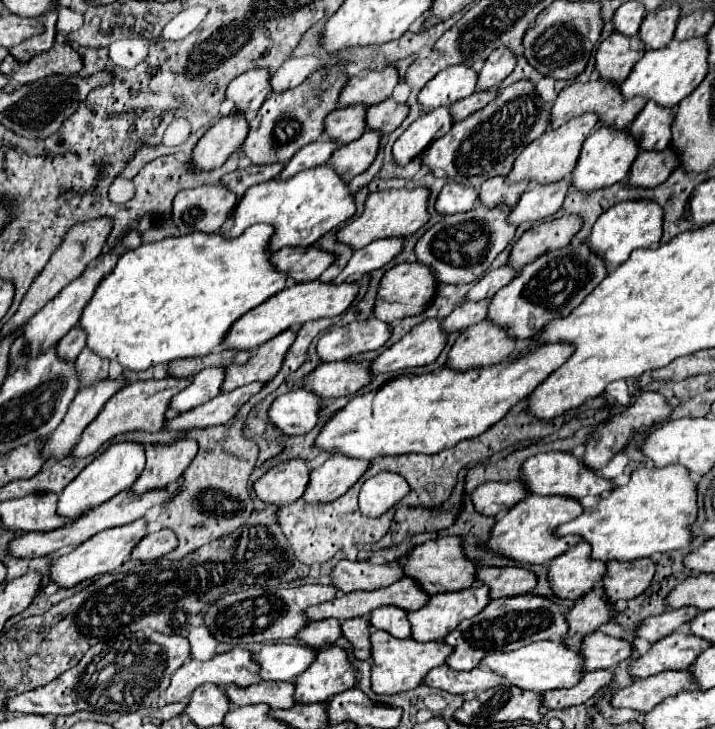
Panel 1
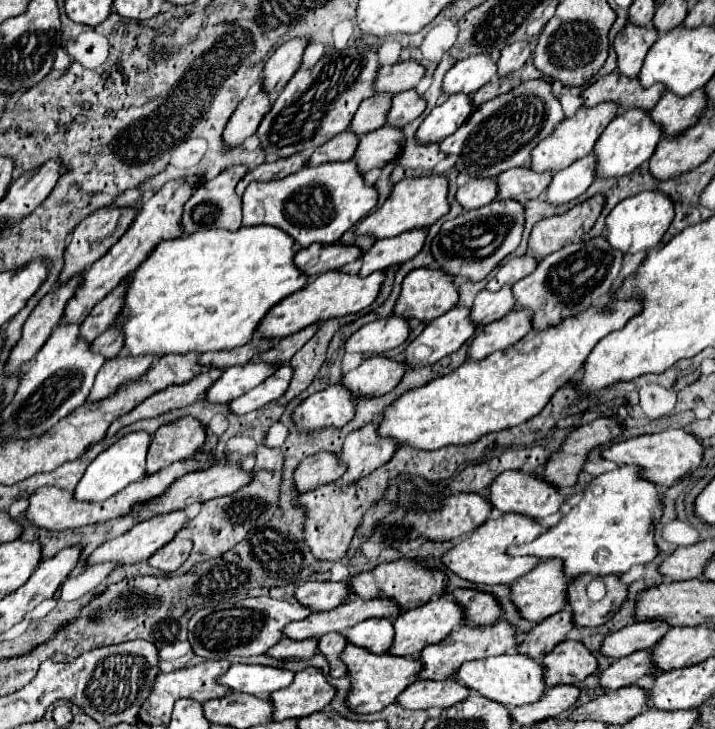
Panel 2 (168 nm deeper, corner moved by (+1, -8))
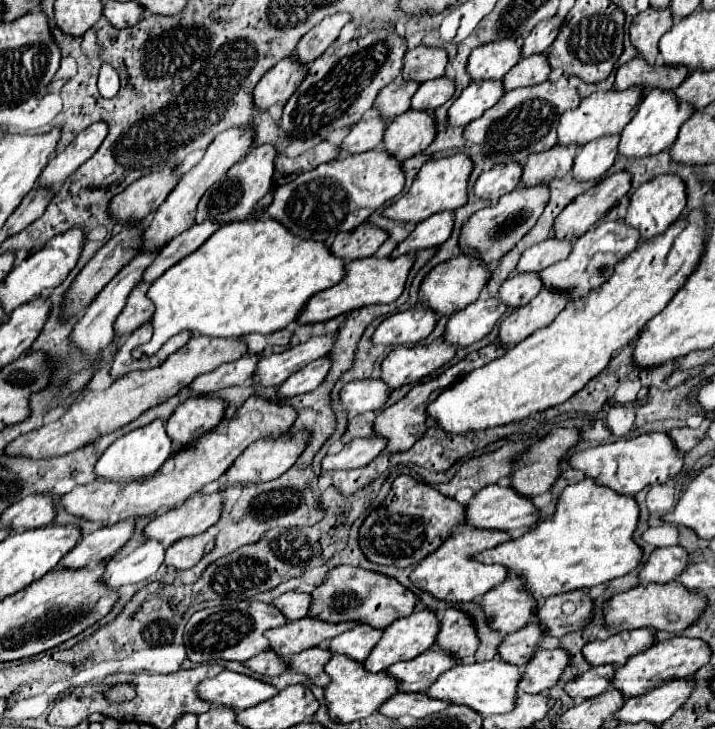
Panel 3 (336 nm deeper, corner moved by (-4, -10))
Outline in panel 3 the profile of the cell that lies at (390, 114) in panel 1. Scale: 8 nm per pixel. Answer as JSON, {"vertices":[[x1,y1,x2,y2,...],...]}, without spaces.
{"vertices":[[437,78,429,80,419,86,419,90,411,98,411,108,413,110,423,110,423,112,433,112,435,108,443,106,451,96,453,96,455,84,453,80]]}

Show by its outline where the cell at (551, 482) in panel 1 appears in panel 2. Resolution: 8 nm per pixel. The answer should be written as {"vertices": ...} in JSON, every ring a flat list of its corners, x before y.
{"vertices":[[510,470,510,472,502,472,502,476,498,476,494,480,494,484,490,484,488,500,490,500,492,508,500,510,502,514,514,512,514,514,522,514,528,518,544,518,544,516,558,512,560,506,566,502,566,496,562,496,558,492,558,488,544,482,536,474,524,474,524,472]]}

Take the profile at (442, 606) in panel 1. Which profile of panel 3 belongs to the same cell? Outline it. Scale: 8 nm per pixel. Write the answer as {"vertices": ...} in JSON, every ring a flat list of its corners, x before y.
{"vertices":[[419,608,415,610,411,616,399,618,395,620,391,626,385,628,383,638,379,640,379,646,375,646,375,650,371,652,371,658,367,658,365,668,369,672,381,672,387,670,391,664,401,662,401,660,411,660,419,654,423,654,425,650,429,650,435,642,437,642,437,634,439,634,439,618,435,612,427,610,427,608]]}

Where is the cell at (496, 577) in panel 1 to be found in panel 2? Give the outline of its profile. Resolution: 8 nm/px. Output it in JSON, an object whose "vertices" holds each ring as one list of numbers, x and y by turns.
{"vertices":[[454,590,454,600,464,608,464,624,470,626,494,624,496,618,502,614,494,596,486,592]]}

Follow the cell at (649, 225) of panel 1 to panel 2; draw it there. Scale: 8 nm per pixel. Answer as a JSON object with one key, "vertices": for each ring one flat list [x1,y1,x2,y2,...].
{"vertices":[[644,190,614,206,614,210,606,218,606,238,612,244,612,248,622,250,624,254,636,254,640,250,650,250,662,240,672,218,674,218,672,200,664,192]]}

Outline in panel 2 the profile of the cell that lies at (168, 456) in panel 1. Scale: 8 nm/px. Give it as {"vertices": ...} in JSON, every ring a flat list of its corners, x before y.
{"vertices":[[176,418,170,424,164,424,156,430,154,440,148,450,148,474,154,474,172,462,184,460,200,450,200,446,206,440,206,426,192,418]]}

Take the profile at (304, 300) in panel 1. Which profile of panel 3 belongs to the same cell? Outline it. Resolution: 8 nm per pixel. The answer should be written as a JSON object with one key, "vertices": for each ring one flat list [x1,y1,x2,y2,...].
{"vertices":[[371,256,371,258,349,262,345,276,339,284,323,290,323,292,317,292,309,298,309,302,303,306,303,310,297,316,297,324,305,326,305,324,315,324,315,322,327,322,339,314,347,314,347,312,363,308,363,306,395,302,405,288,405,280,407,280,411,266,413,266,413,256,401,256,395,260]]}

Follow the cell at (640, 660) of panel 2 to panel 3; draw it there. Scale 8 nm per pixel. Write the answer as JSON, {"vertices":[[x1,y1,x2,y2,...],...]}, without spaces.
{"vertices":[[613,664,595,666,589,672,585,672,583,676,579,676,575,682,567,684,565,690,575,700,579,700,579,698,581,700,595,698,597,694,603,694,605,690,609,690,609,686,613,684,615,670,617,670,617,666,613,666]]}

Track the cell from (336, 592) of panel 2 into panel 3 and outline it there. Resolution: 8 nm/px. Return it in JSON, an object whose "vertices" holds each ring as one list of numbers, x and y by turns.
{"vertices":[[285,592,281,594,273,604,279,606,279,610,283,610,283,614,287,614,289,620,299,620,299,618,305,618,309,614,309,608,311,608,311,594,305,594,305,592]]}

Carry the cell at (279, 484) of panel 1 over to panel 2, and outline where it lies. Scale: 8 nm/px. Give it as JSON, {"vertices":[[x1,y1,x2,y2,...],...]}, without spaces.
{"vertices":[[318,452,302,460,296,468,294,480,300,492,308,492,318,484,328,484,342,478,346,466,340,462,340,456,334,452]]}

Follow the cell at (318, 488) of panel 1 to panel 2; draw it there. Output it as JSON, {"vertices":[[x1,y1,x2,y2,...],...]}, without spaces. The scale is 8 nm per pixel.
{"vertices":[[378,420,350,432,340,454,340,460,348,466,340,482,352,484,352,480,374,472,394,456,396,448,398,444,394,444,394,440,382,440,382,436,378,436]]}

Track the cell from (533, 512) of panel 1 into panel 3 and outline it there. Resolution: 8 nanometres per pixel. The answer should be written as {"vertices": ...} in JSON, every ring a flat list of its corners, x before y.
{"vertices":[[465,526,463,530,457,530,455,536,447,538,447,542,439,546,439,550,435,550,431,556,419,562,419,566,411,574,411,582,417,588,427,590,435,598,441,598,447,602,459,602,459,600,469,602,469,600,483,598,493,586,499,586,499,582,503,582,509,572,501,564,483,564,475,556,481,550,495,548,507,540,511,540,511,534,505,530,477,530,473,526]]}

